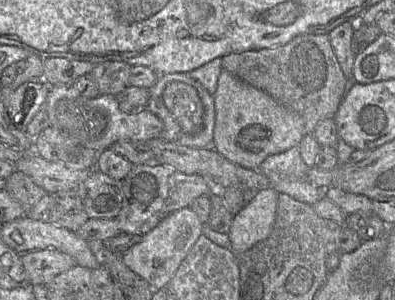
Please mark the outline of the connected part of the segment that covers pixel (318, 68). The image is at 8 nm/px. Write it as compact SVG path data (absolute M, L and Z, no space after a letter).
M301 34L276 48L230 53L222 57L222 68L298 113L303 119L306 134L313 134L317 124L323 119L334 118L345 95L346 77L334 54L328 34Z

